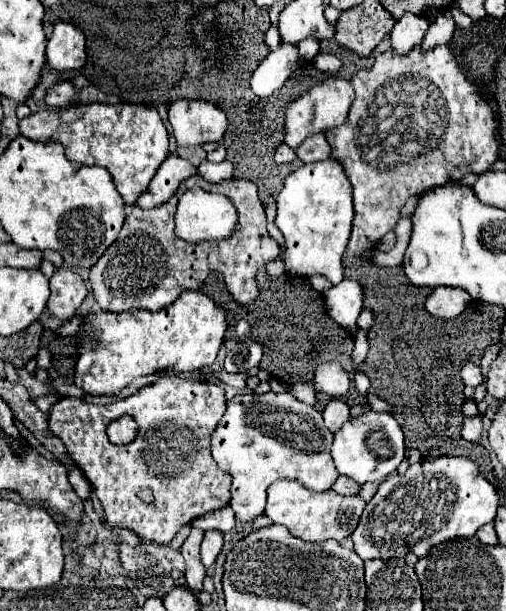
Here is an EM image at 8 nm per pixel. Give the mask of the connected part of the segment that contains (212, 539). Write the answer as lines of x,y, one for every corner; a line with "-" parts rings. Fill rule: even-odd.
205,531
203,543
201,543
201,561
205,567
211,567
221,551
223,545
223,533
219,531

